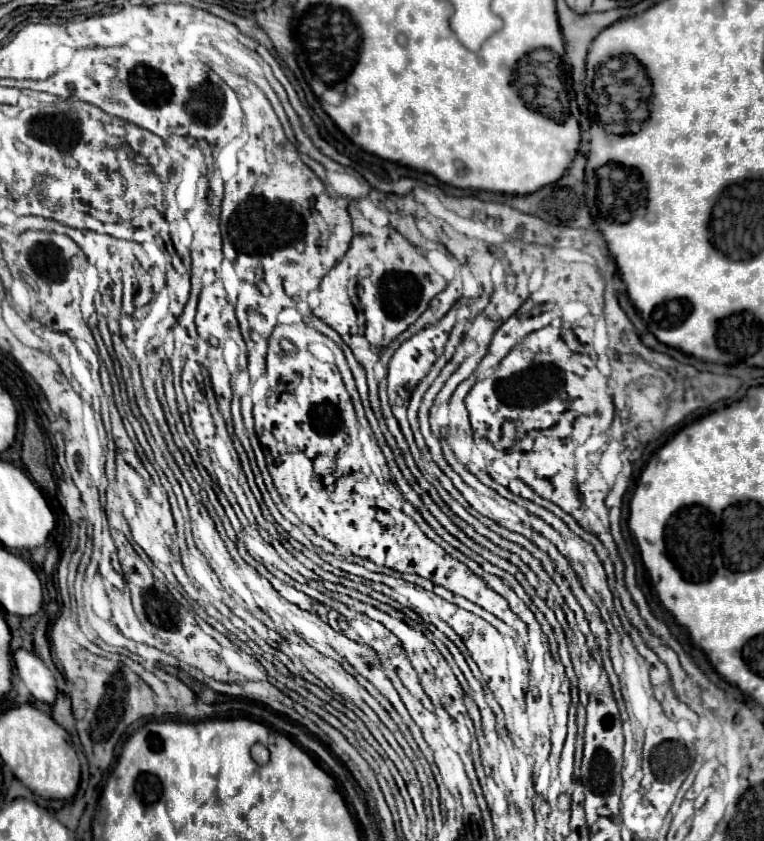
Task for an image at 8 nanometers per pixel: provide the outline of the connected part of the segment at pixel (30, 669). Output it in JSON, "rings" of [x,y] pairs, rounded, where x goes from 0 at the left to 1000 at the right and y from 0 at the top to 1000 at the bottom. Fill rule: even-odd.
{"rings":[[[34,772],[18,774],[18,788],[24,805],[31,810],[31,815],[39,819],[39,824],[55,834],[55,836],[71,836],[73,831],[73,810],[63,793],[55,788],[55,784]]]}

